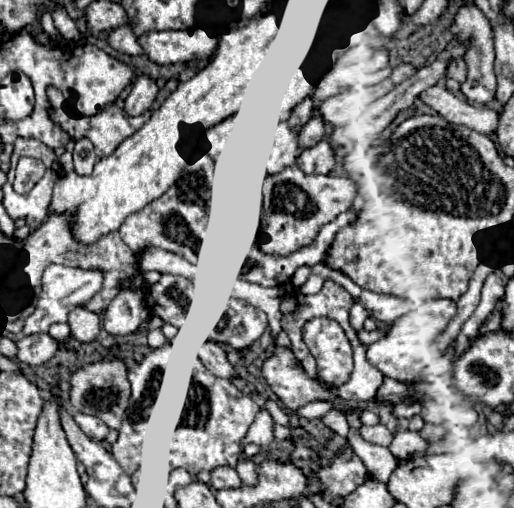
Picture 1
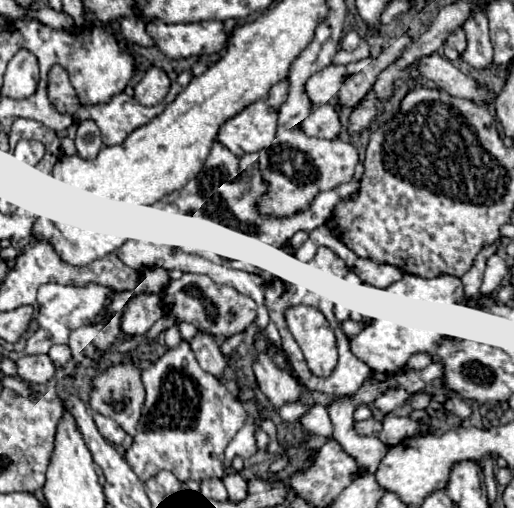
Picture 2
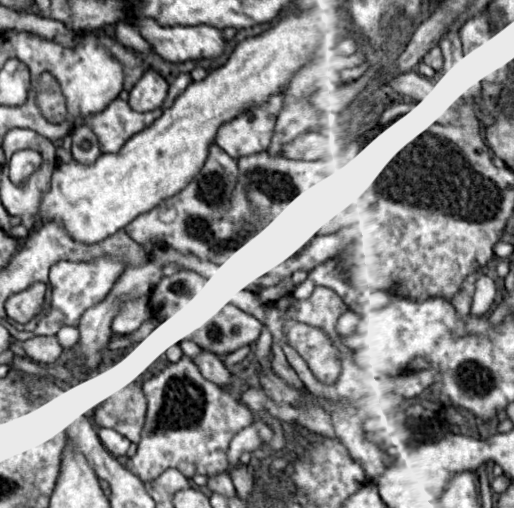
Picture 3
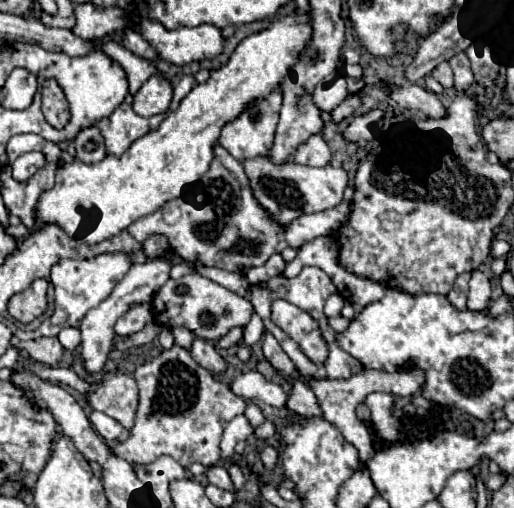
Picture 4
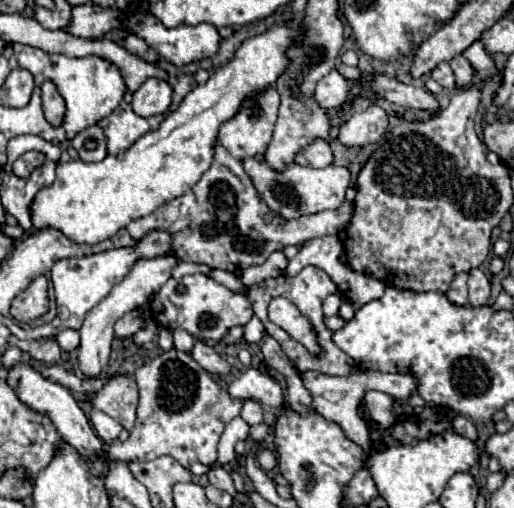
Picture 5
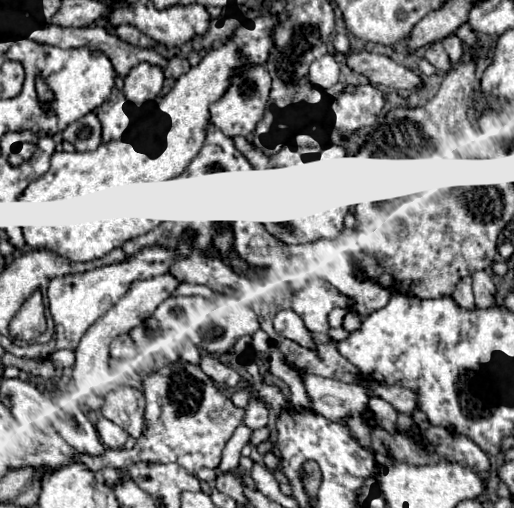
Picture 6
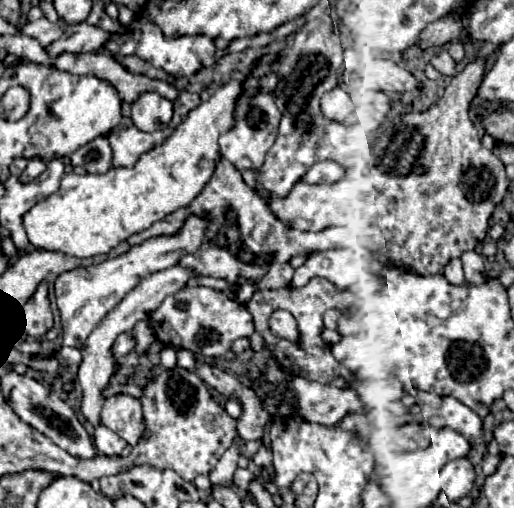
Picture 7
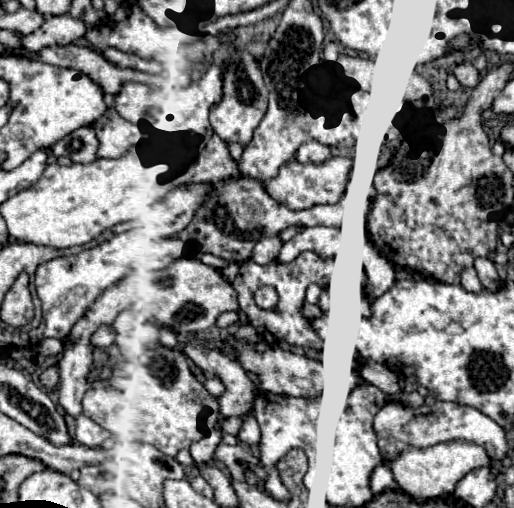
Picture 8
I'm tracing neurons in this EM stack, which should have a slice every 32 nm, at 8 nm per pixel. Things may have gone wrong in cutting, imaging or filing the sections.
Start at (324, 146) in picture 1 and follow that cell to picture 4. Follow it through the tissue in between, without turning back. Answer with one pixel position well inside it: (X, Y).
(315, 152)

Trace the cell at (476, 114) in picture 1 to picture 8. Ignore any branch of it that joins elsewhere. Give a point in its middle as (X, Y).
(362, 74)

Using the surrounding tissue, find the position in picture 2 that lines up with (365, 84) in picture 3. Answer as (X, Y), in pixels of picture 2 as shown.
(387, 63)

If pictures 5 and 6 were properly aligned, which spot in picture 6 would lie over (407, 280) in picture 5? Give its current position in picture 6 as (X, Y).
(413, 288)

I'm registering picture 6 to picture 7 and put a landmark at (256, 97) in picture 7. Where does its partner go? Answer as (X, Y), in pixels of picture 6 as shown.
(246, 64)

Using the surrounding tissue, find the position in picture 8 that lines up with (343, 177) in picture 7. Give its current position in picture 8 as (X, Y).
(327, 154)

